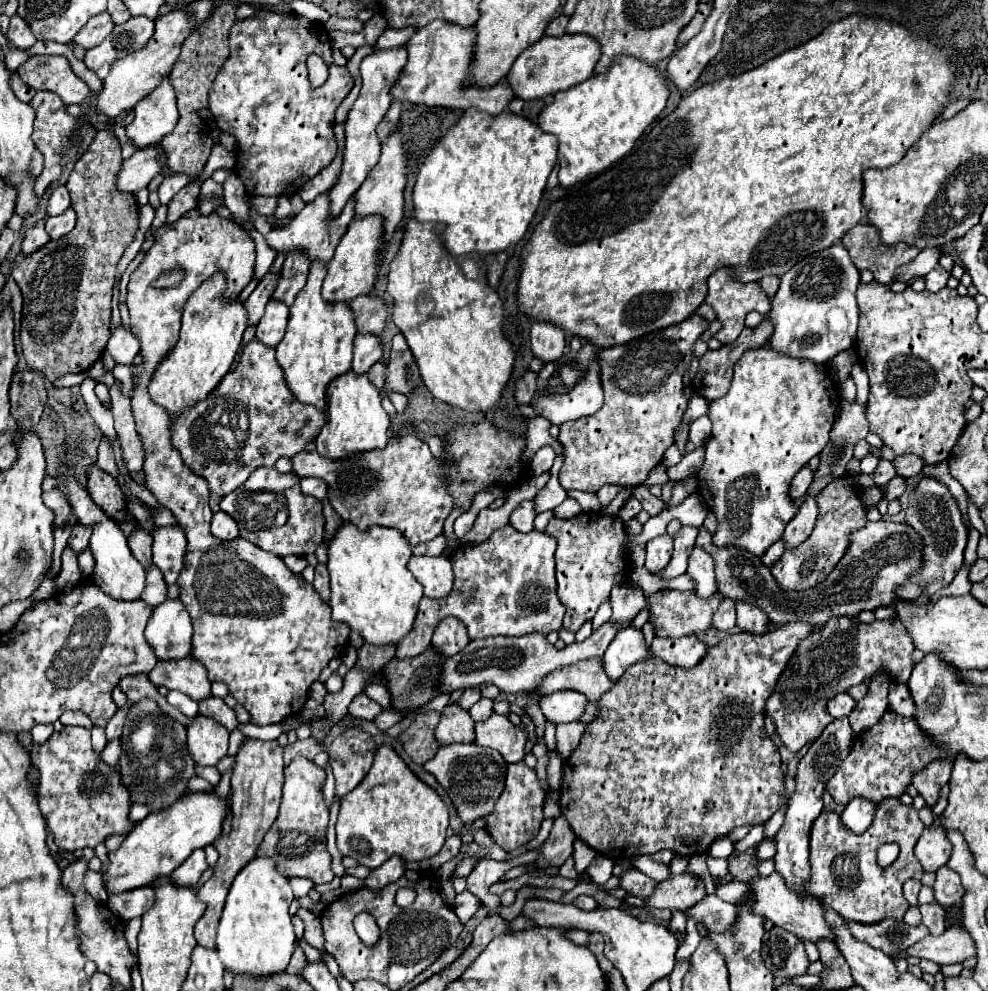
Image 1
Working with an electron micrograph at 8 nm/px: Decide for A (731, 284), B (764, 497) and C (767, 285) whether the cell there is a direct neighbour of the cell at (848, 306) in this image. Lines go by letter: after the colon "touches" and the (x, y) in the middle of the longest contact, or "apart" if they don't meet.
A: touches (770, 307)
B: touches (795, 357)
C: touches (777, 288)

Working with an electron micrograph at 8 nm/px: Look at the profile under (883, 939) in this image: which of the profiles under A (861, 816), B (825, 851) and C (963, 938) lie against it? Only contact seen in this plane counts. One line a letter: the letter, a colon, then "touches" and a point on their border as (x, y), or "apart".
A: apart
B: touches (873, 922)
C: touches (912, 945)

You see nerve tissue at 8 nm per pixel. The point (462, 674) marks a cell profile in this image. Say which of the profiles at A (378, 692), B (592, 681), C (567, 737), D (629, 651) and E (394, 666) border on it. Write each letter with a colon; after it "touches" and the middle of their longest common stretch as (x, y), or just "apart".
A: apart
B: touches (567, 665)
C: apart
D: touches (611, 641)
E: touches (442, 675)

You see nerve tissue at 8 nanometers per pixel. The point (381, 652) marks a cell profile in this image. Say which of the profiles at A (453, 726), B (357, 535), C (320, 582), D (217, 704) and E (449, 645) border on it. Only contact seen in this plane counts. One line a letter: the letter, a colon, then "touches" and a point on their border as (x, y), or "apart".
A: apart
B: touches (380, 645)
C: apart
D: apart
E: apart

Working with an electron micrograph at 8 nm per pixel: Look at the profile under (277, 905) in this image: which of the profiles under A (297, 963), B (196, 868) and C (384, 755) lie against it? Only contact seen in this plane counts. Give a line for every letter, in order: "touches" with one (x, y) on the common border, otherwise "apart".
A: touches (291, 955)
B: apart
C: apart

